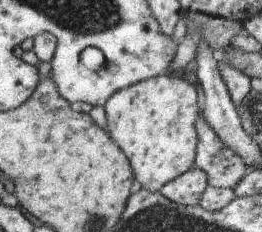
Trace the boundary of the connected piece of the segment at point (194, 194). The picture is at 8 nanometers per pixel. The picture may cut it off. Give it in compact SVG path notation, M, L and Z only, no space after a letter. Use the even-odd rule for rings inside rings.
M194 167L180 177L176 177L174 181L166 183L161 193L166 199L178 205L198 206L208 186L207 175L201 169Z

